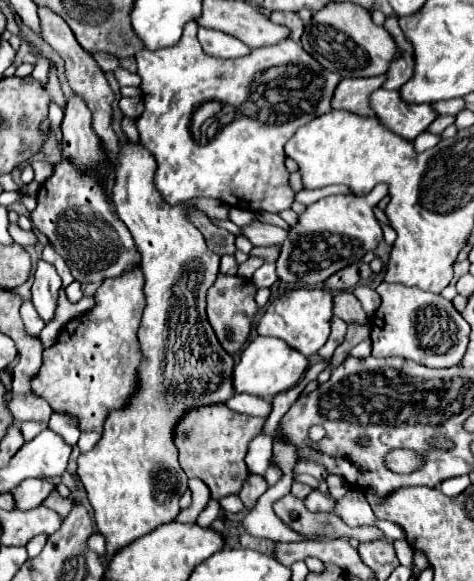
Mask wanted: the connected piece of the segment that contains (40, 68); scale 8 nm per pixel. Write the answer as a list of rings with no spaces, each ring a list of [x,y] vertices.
[[[30,44],[30,48],[32,48],[33,54],[38,58],[31,75],[42,85],[46,85],[48,82],[49,63],[41,56],[40,52],[35,47],[32,47],[32,44]]]

